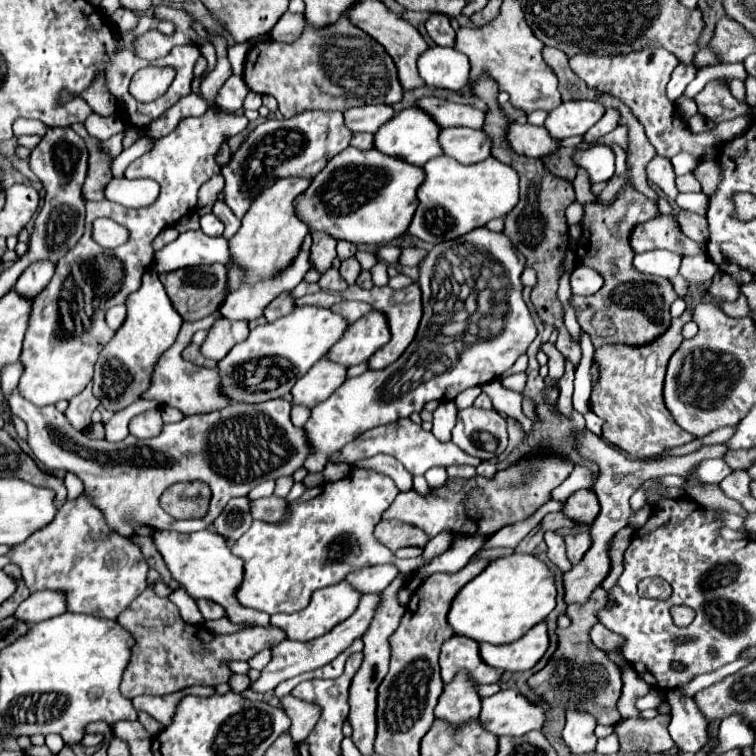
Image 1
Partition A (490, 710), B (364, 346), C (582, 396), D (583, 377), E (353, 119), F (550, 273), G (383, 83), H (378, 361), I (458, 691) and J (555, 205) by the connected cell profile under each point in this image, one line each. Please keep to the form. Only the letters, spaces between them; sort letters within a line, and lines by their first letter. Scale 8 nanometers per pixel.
A
B
C D
E
F J
G
H
I

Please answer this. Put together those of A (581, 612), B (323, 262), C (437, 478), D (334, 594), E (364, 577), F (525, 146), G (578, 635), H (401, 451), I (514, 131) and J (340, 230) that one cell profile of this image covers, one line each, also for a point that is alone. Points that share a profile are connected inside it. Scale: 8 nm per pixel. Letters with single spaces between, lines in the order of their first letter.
A G
B
C
D
E
F I
H
J

